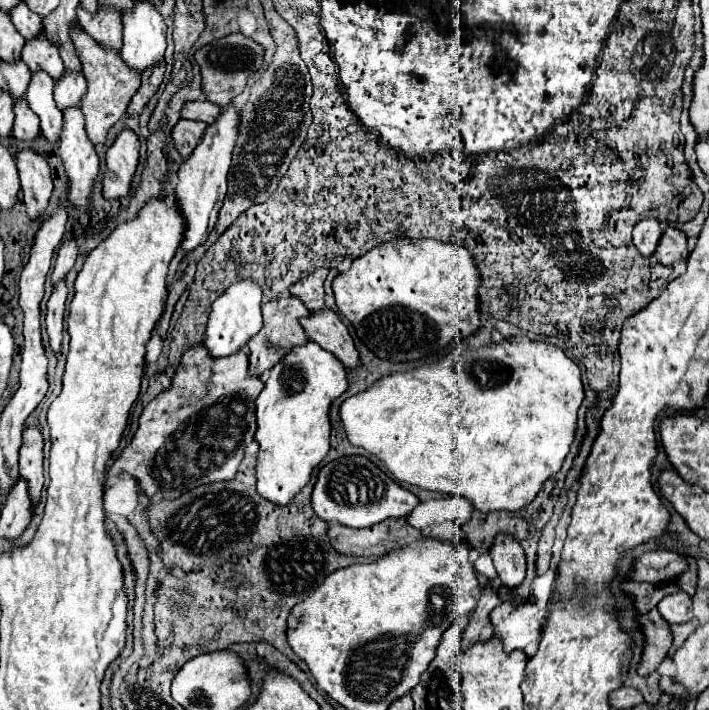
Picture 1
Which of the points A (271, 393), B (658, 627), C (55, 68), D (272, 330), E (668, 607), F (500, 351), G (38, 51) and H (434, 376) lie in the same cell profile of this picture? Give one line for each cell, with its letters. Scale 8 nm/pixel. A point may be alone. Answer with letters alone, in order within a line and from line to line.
A
B
C G
D
E
F H

